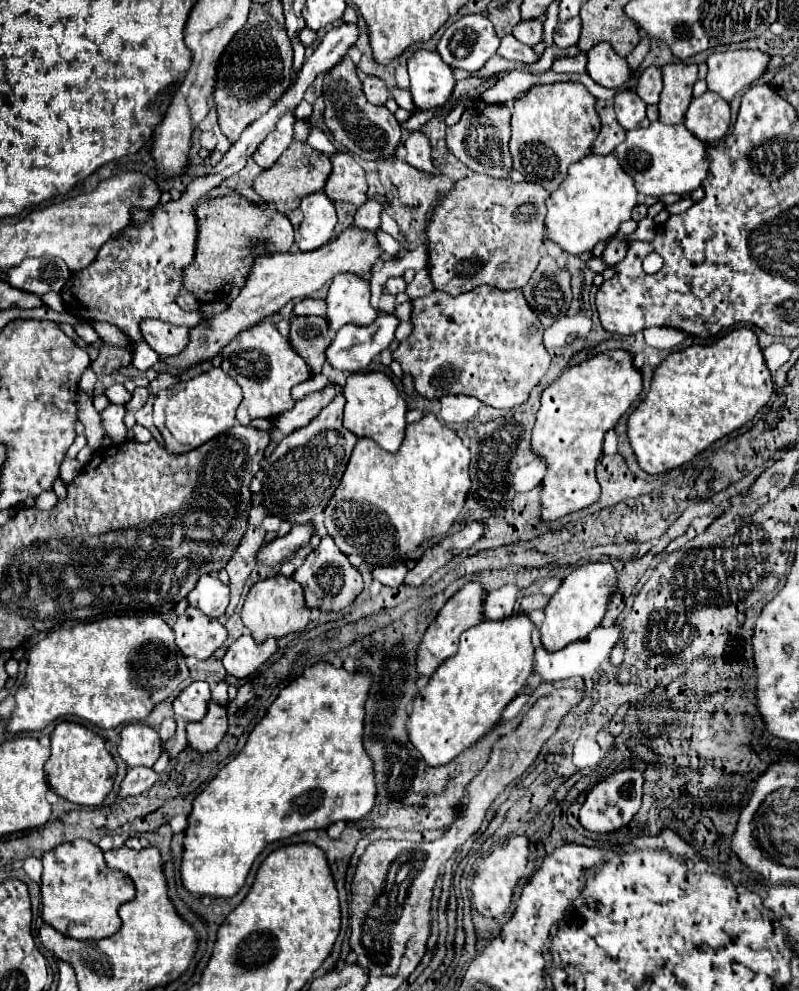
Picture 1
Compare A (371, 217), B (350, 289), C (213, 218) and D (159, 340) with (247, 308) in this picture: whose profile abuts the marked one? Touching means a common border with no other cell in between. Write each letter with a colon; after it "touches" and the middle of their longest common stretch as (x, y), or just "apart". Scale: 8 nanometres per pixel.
A: touches (363, 229)
B: touches (346, 273)
C: touches (246, 271)
D: touches (182, 350)

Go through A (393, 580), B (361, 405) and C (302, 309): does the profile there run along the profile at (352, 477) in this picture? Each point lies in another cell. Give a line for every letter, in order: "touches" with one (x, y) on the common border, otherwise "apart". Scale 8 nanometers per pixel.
A: touches (389, 565)
B: touches (380, 445)
C: apart

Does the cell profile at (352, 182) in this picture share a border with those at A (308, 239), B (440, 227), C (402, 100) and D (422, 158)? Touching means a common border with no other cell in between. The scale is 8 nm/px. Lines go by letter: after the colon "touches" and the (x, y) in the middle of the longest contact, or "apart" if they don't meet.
A: touches (328, 196)
B: apart
C: apart
D: apart

